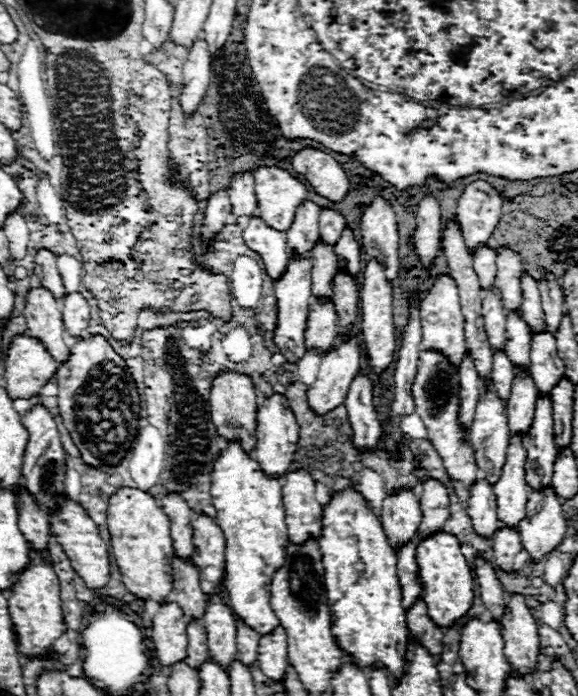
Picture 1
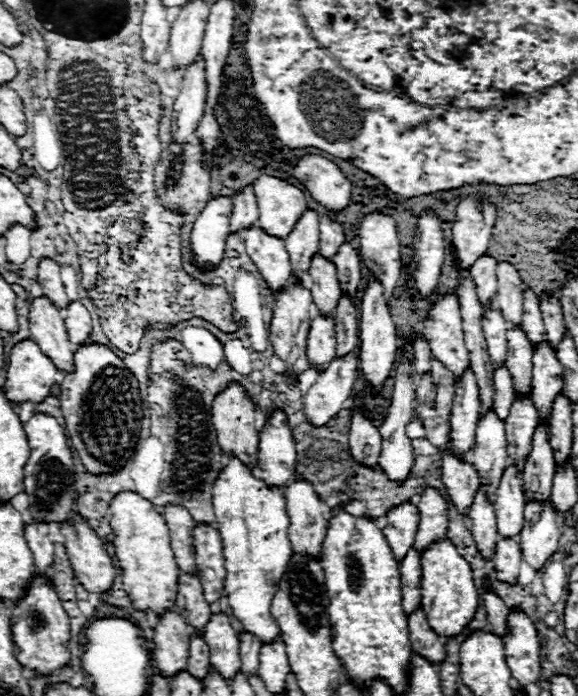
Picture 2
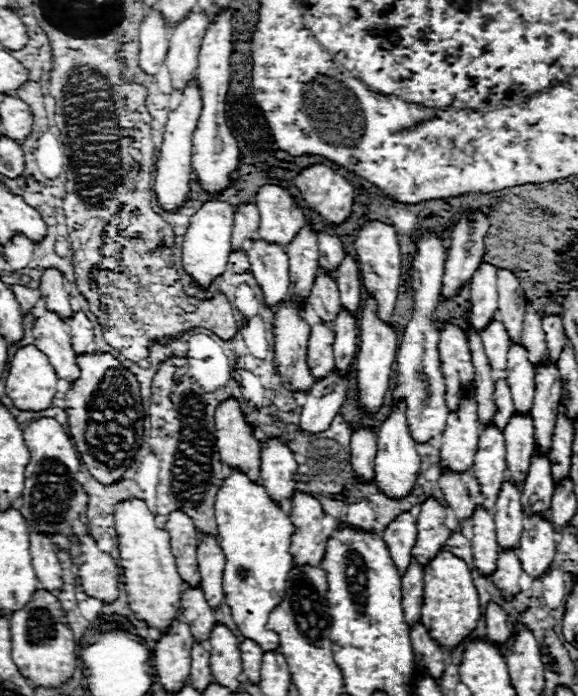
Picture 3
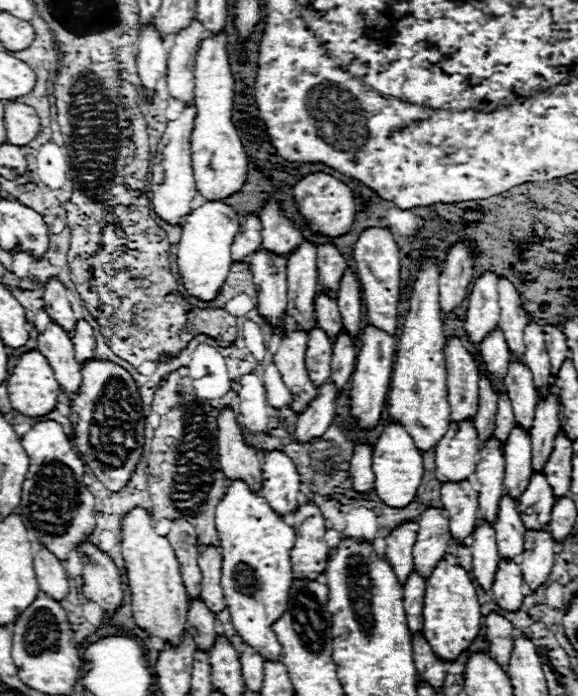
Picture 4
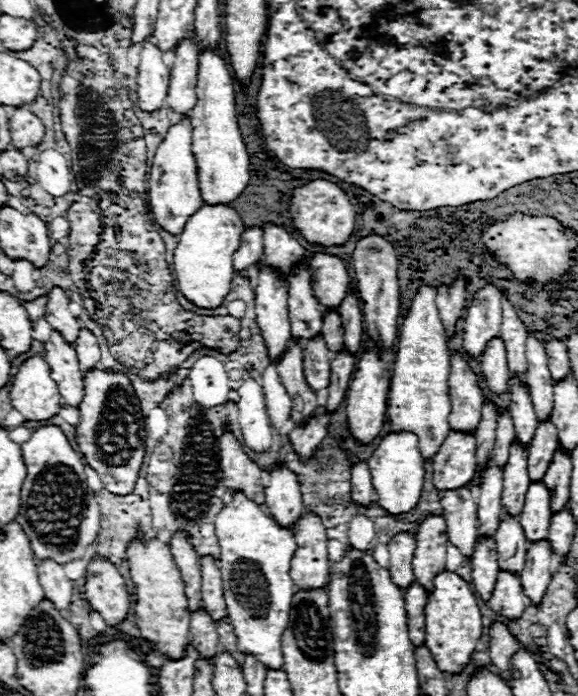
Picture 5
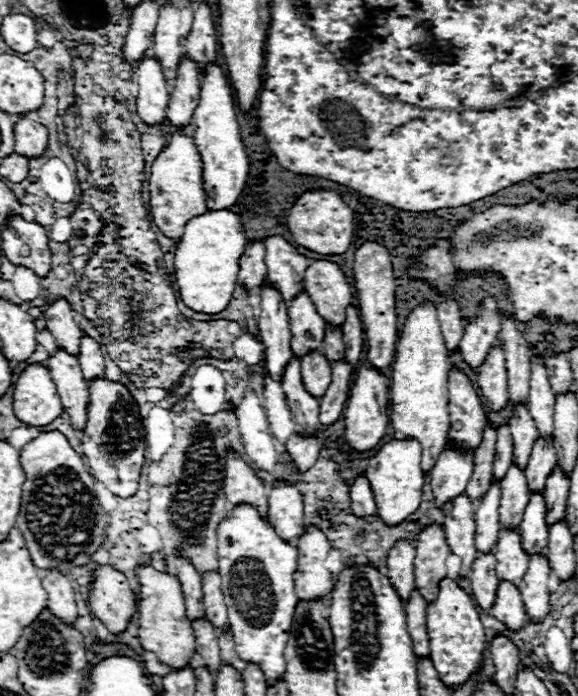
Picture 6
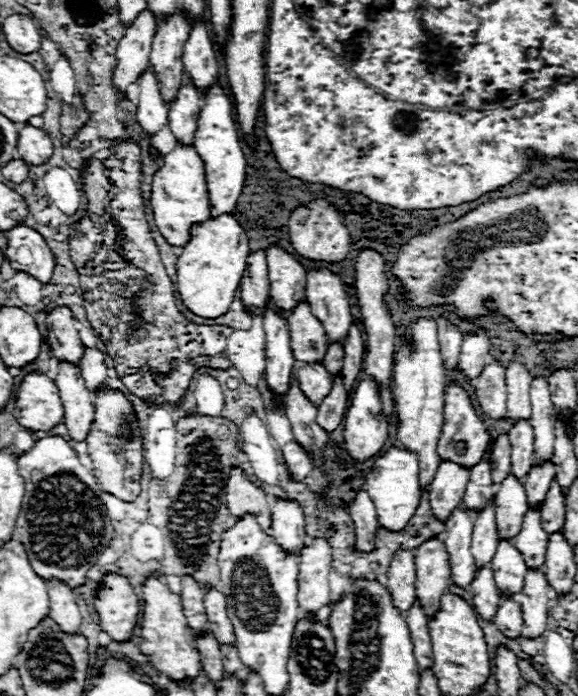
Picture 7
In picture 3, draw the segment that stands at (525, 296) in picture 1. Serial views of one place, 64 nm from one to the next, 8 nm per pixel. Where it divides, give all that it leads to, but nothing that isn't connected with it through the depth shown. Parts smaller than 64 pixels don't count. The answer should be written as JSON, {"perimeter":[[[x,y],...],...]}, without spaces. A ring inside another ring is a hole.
{"perimeter":[[[526,306],[522,342],[524,342],[524,348],[528,350],[528,360],[532,362],[534,368],[538,368],[538,364],[544,358],[548,358],[548,350],[546,350],[546,340],[542,330],[542,318],[530,306]]]}

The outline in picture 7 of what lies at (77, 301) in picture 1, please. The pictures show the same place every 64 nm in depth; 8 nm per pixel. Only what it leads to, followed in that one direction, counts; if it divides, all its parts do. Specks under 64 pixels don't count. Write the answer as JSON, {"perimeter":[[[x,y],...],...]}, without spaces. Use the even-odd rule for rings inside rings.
{"perimeter":[[[84,350],[84,356],[80,360],[84,382],[88,382],[88,390],[96,394],[100,386],[106,386],[106,362],[104,354],[100,350]]]}

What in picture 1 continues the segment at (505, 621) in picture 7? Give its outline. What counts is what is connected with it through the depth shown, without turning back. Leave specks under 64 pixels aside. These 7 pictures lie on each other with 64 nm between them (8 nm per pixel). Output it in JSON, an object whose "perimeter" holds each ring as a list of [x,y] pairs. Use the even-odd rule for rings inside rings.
{"perimeter":[[[500,528],[492,540],[492,550],[494,550],[494,560],[496,560],[496,566],[502,568],[506,574],[514,572],[514,556],[522,550],[522,544],[520,544],[520,536],[516,530],[506,530],[506,528]]]}

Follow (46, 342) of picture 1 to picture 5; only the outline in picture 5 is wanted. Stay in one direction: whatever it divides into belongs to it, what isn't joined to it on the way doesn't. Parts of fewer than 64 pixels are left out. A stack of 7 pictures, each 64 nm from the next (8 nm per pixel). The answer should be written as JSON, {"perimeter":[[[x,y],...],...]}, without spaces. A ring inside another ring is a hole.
{"perimeter":[[[56,330],[52,332],[52,342],[44,348],[44,360],[52,370],[52,380],[58,384],[64,404],[78,408],[84,398],[84,374],[78,366],[74,348],[68,346]]]}

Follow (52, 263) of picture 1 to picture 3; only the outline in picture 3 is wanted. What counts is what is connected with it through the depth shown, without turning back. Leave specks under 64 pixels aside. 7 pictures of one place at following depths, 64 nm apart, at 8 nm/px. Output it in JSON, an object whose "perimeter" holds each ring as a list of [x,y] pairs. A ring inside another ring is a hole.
{"perimeter":[[[50,268],[42,274],[40,292],[42,292],[42,298],[46,302],[46,308],[56,310],[56,314],[60,314],[60,318],[70,318],[72,316],[68,292],[64,288],[64,278],[58,270]]]}

